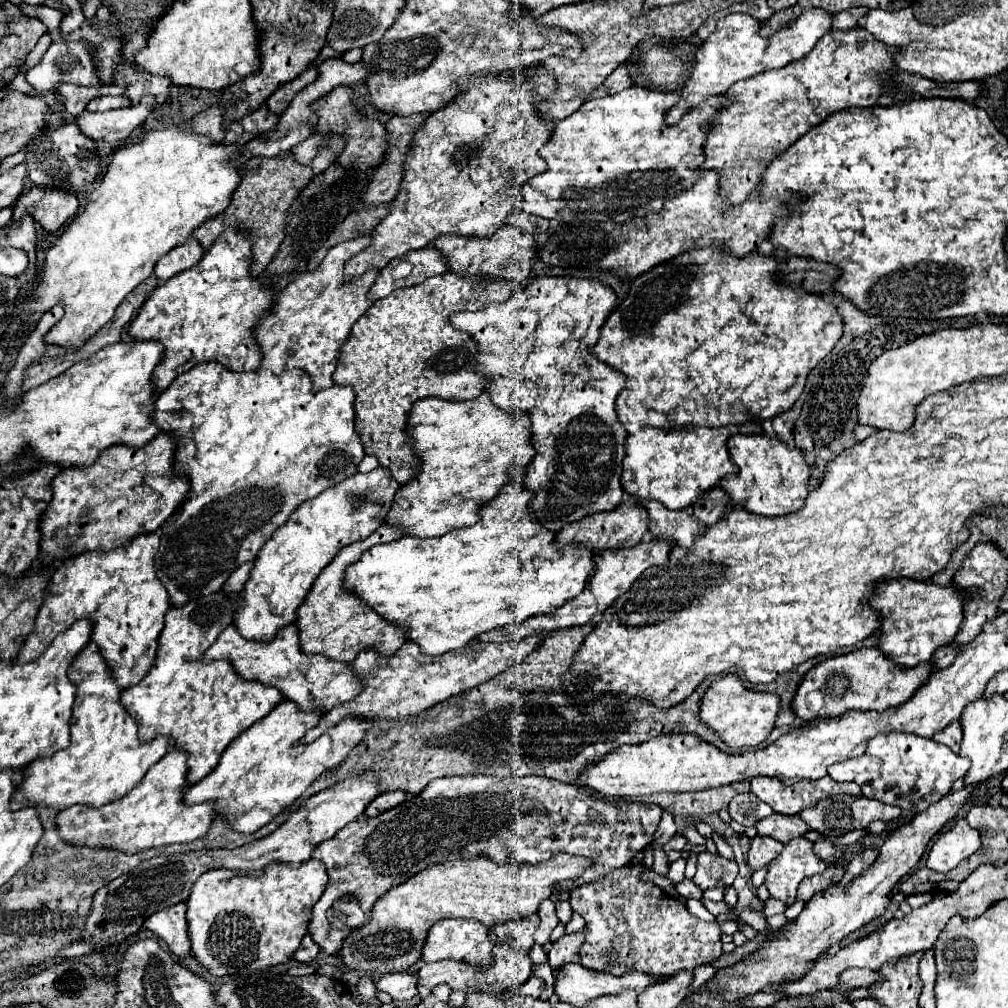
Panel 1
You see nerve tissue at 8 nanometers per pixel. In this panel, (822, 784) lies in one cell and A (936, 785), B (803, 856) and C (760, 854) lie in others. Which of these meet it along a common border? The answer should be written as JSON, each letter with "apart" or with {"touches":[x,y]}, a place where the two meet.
{"A":{"touches":[845,781]},"B":"apart","C":"apart"}

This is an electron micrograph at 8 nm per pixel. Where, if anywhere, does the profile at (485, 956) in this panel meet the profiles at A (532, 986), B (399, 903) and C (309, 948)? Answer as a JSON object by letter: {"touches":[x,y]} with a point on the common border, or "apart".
{"A":"apart","B":{"touches":[448,918]},"C":"apart"}

